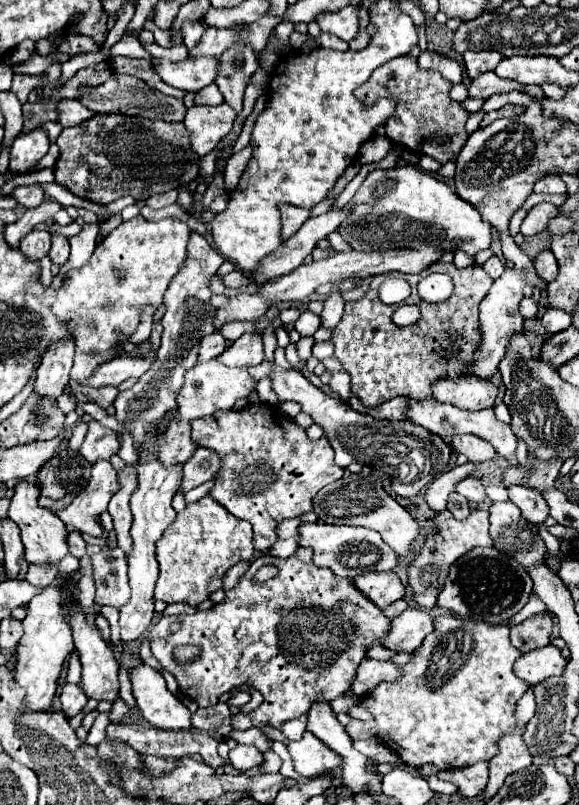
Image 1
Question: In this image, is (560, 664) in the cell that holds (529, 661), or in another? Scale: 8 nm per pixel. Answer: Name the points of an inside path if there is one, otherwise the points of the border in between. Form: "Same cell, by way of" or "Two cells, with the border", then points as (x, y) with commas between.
Same cell, by way of (559, 662)

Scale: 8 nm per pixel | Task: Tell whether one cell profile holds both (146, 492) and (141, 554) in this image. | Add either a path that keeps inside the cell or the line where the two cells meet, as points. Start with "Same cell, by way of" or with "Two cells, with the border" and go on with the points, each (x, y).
Same cell, by way of (150, 523)

